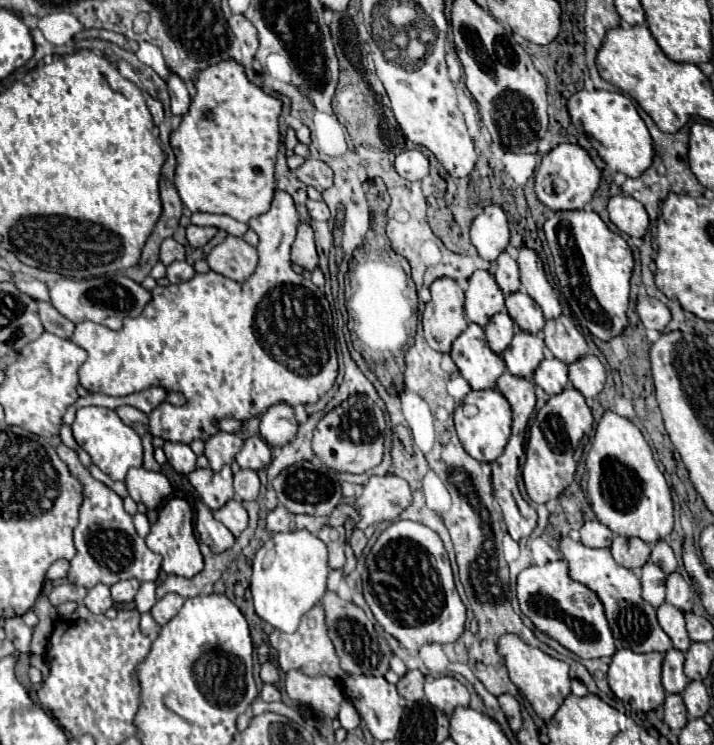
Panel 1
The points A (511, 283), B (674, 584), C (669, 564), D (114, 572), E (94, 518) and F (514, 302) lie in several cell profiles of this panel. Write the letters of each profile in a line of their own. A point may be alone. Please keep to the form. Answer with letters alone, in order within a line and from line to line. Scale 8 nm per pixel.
A
B
C
D E
F

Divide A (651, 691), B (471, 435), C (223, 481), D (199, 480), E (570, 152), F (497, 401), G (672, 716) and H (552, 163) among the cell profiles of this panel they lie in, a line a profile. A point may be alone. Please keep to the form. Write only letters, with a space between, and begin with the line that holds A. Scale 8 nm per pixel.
A
B F
C D
E H
G

